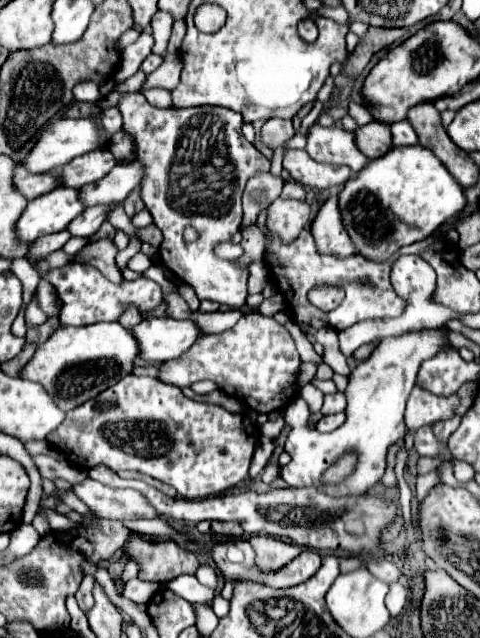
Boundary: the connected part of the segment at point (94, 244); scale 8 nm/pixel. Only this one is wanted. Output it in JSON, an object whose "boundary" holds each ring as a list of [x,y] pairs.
{"boundary":[[[110,237],[104,239],[94,239],[84,245],[82,251],[78,251],[72,257],[72,263],[82,263],[82,265],[92,265],[96,267],[104,277],[110,281],[122,281],[122,273],[116,263],[116,253],[118,247]]]}

